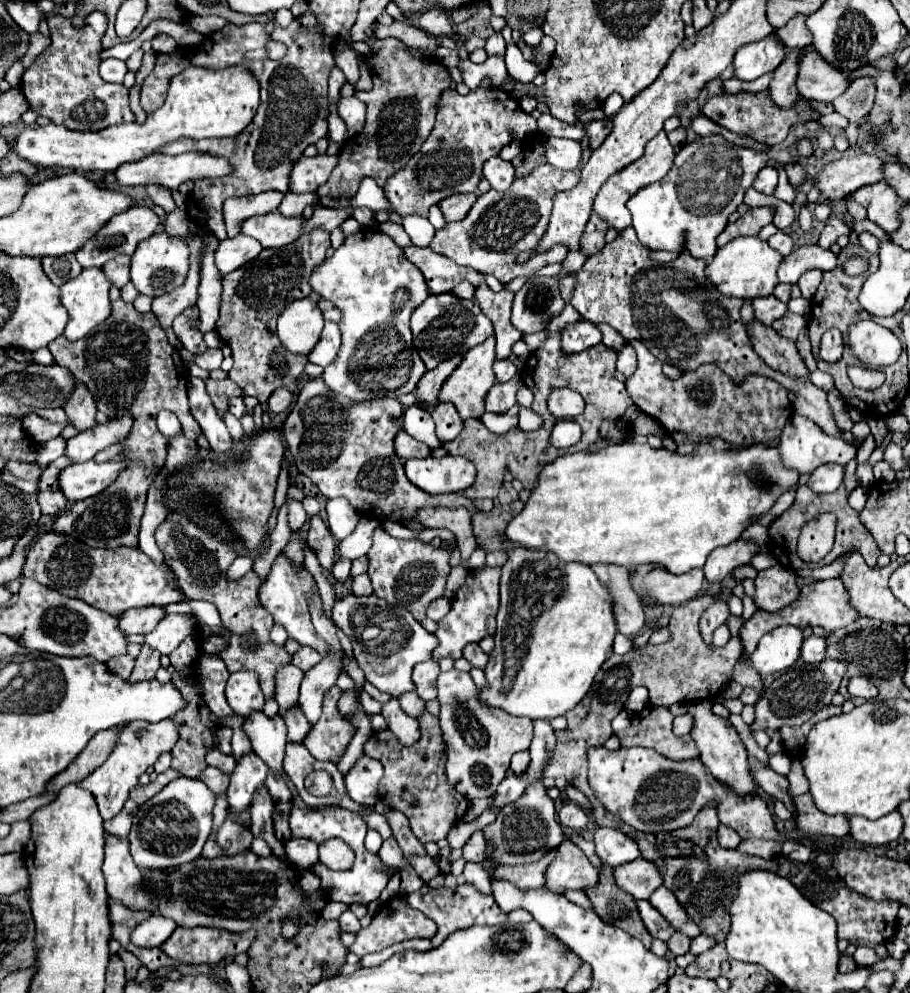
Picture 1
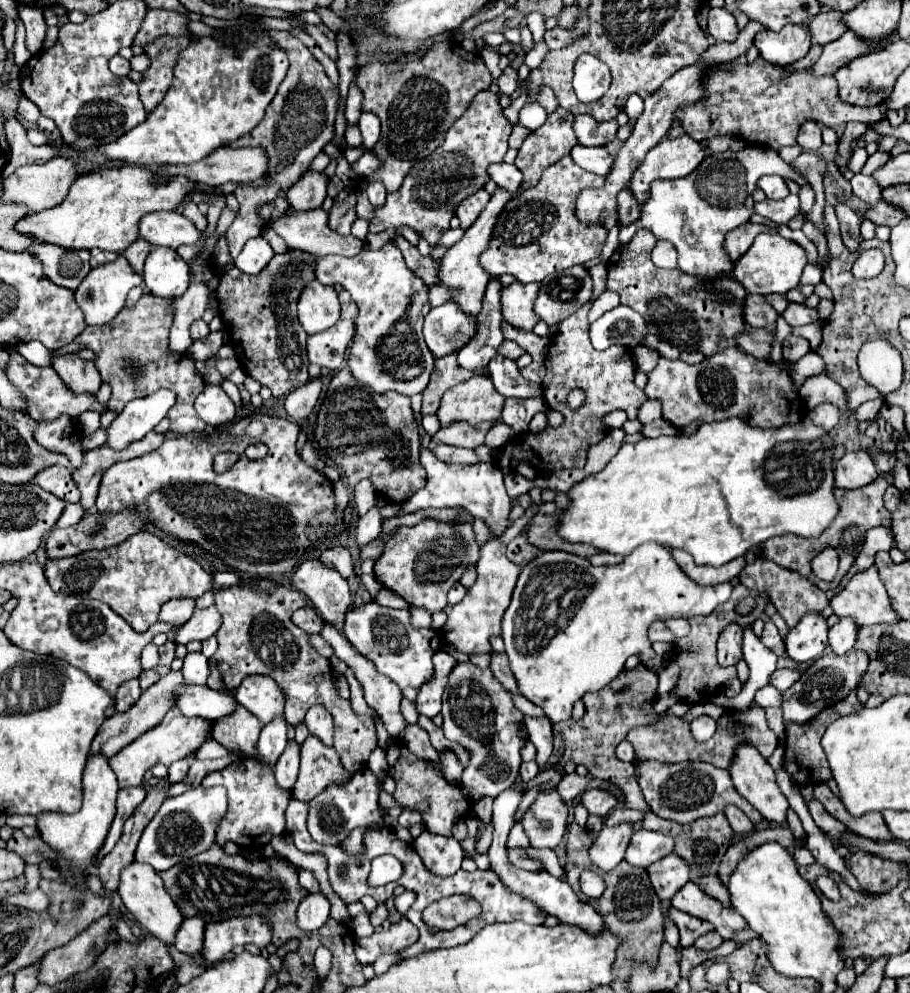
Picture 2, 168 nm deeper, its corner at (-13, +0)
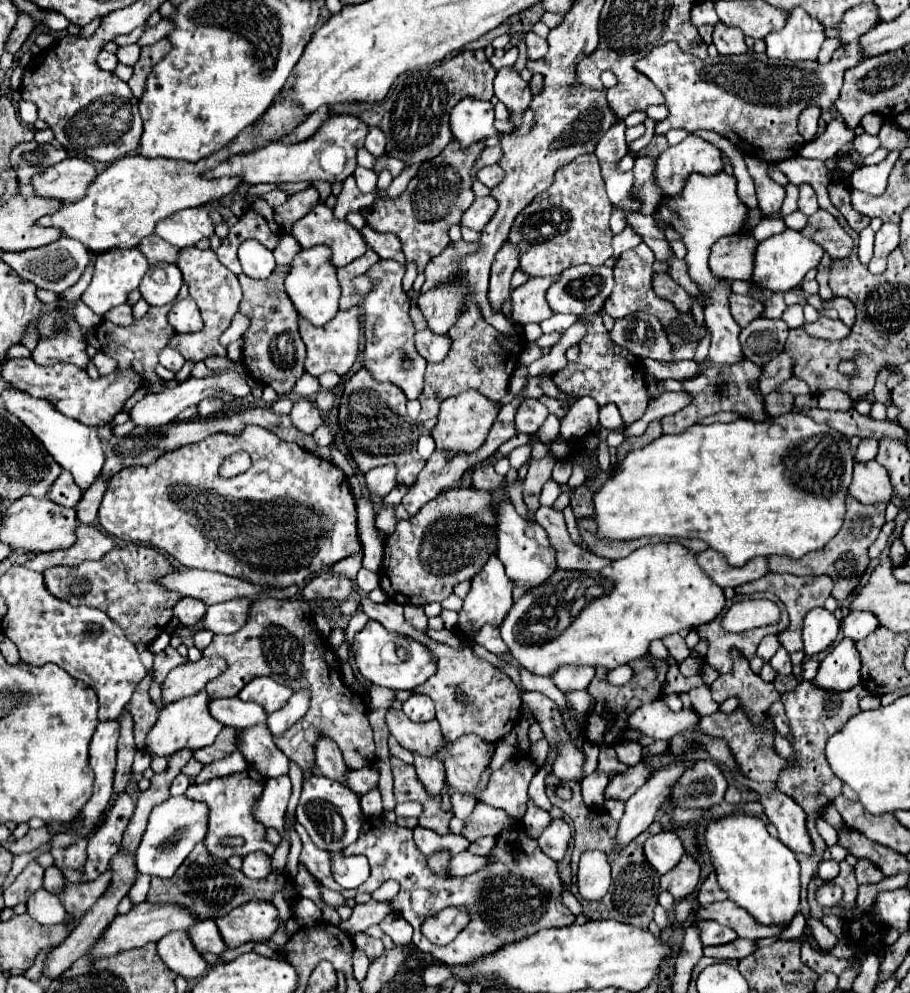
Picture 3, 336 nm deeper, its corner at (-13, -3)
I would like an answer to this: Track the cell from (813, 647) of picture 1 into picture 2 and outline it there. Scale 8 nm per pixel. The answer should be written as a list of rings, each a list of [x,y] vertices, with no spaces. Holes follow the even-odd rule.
[[[840,620],[836,626],[828,630],[828,650],[832,650],[838,656],[846,654],[854,646],[856,634],[858,634],[858,628],[854,626],[854,622]]]

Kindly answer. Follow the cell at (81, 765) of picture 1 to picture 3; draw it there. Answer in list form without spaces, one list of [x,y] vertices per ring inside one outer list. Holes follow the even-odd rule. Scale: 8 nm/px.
[[[202,657],[196,663],[186,663],[170,671],[164,687],[162,697],[164,703],[178,701],[182,697],[190,697],[206,687],[208,681],[218,677],[226,669],[226,661],[222,657]]]

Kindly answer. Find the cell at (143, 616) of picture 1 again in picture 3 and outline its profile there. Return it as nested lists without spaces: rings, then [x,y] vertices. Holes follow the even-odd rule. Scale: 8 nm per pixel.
[[[182,597],[174,605],[174,615],[180,619],[184,627],[196,627],[206,613],[206,603],[198,601],[194,597]]]

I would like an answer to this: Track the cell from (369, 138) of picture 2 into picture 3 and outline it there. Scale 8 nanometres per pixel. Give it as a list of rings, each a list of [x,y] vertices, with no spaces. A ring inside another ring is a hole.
[[[370,127],[370,133],[368,133],[368,137],[366,137],[366,145],[364,145],[374,157],[380,157],[380,155],[384,155],[384,147],[386,147],[386,137],[384,137],[384,133],[380,131],[380,129],[374,129],[374,127]]]

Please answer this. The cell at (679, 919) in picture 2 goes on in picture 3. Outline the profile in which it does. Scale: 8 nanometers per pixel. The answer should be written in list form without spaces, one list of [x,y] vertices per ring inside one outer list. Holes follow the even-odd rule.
[[[696,921],[696,925],[698,925],[698,931],[702,933],[704,945],[726,945],[738,939],[738,935],[732,929],[722,927],[716,921]]]

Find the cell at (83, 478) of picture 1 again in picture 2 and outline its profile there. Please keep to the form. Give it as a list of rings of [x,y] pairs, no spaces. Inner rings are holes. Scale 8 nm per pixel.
[[[248,414],[240,418],[228,432],[218,430],[216,434],[206,436],[204,440],[194,436],[168,438],[158,450],[150,454],[110,466],[100,480],[96,506],[100,512],[118,512],[126,508],[140,510],[158,528],[170,532],[180,540],[196,542],[204,550],[216,554],[224,564],[232,566],[238,572],[246,572],[248,576],[270,578],[292,572],[298,566],[298,562],[302,562],[306,548],[326,538],[328,524],[334,524],[332,484],[326,476],[322,476],[320,472],[316,472],[300,460],[300,456],[296,454],[298,434],[300,426],[290,420],[272,418],[264,414]],[[252,420],[264,424],[264,434],[254,438],[246,434],[246,426]],[[254,442],[264,442],[268,446],[266,458],[248,460],[244,456],[246,446]],[[218,452],[236,452],[240,454],[240,460],[226,474],[216,474],[212,470],[212,460]]]

